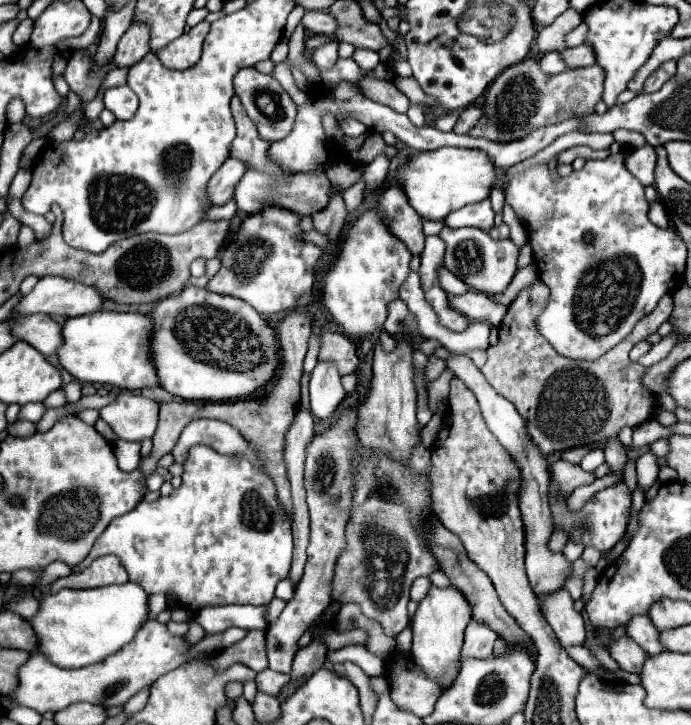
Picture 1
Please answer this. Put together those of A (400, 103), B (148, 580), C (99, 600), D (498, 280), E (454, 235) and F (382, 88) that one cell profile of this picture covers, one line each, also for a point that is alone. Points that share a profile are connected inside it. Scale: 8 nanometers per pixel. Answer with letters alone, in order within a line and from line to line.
A F
B
C
D E

